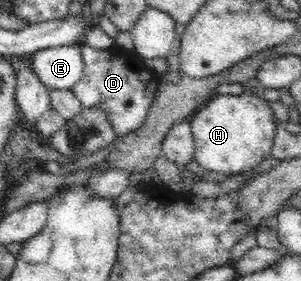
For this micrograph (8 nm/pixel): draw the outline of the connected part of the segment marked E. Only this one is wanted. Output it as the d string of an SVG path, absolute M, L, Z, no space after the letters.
M81 44L37 50L28 56L33 73L51 90L72 89L81 81L83 57Z

